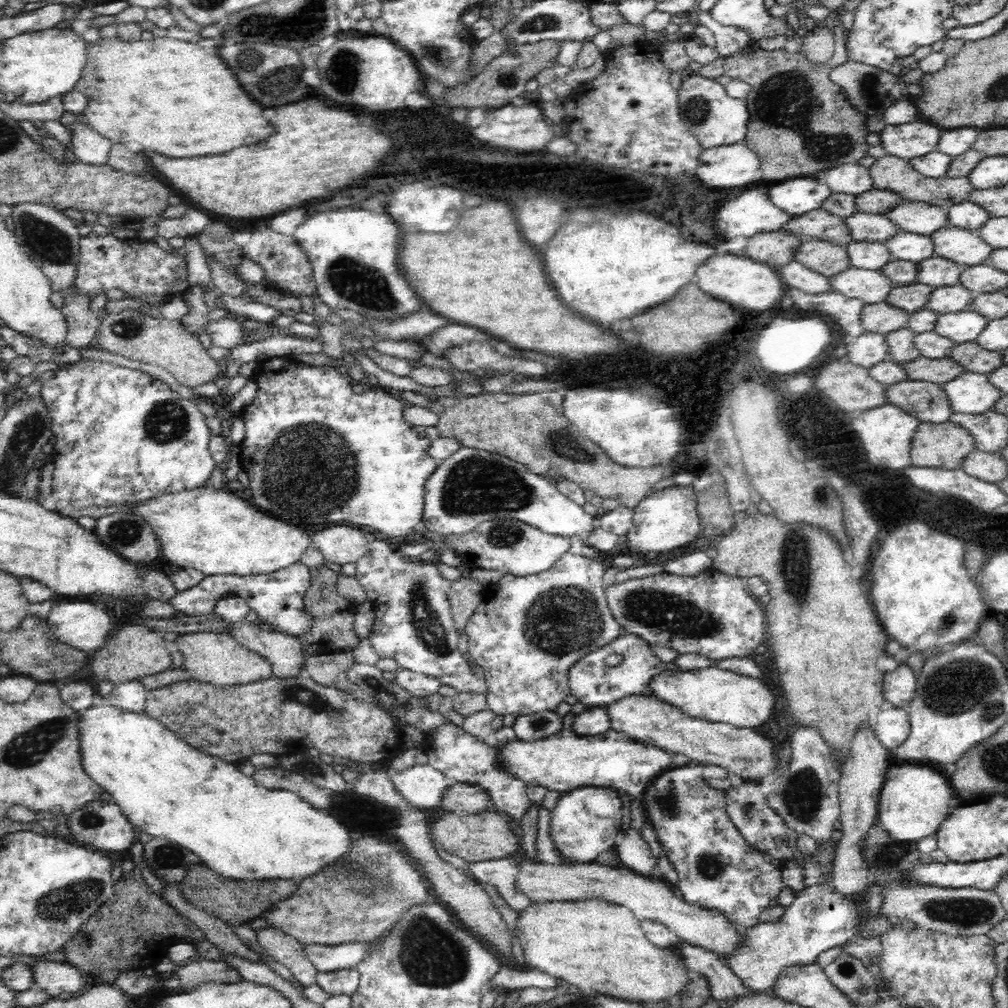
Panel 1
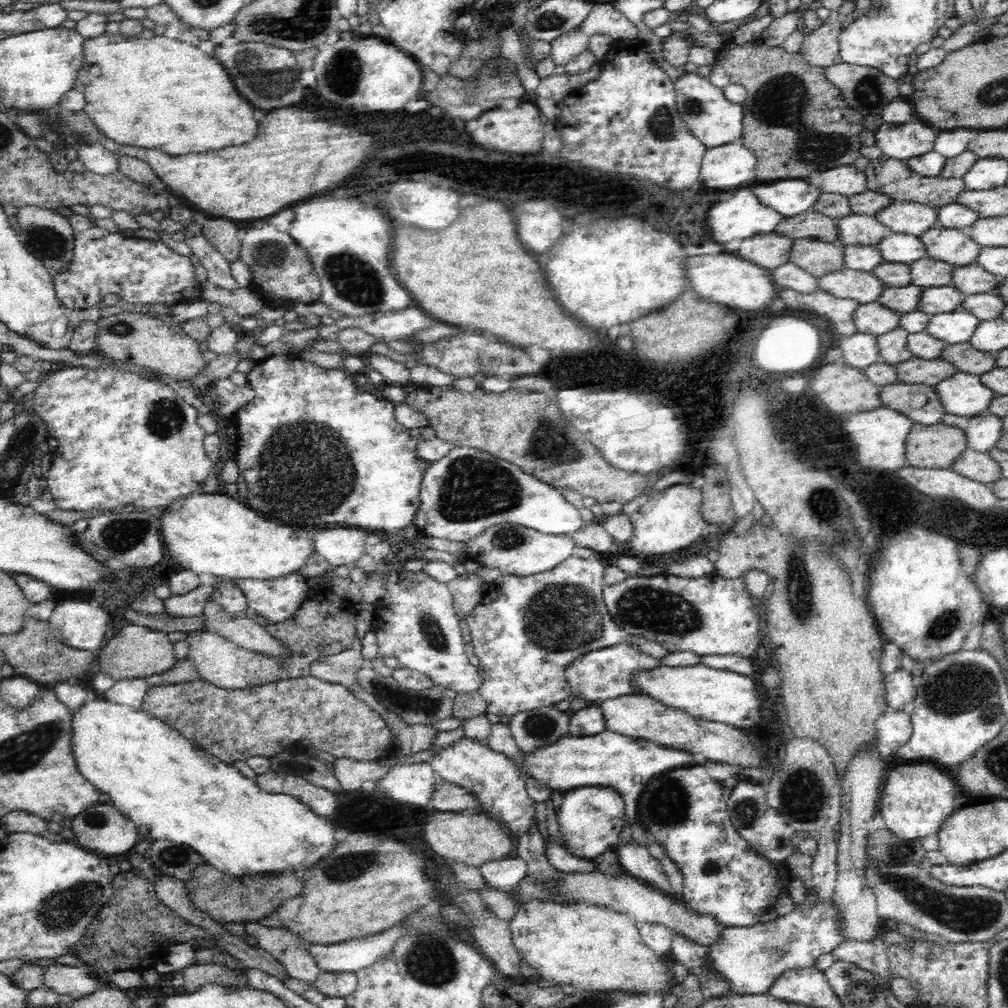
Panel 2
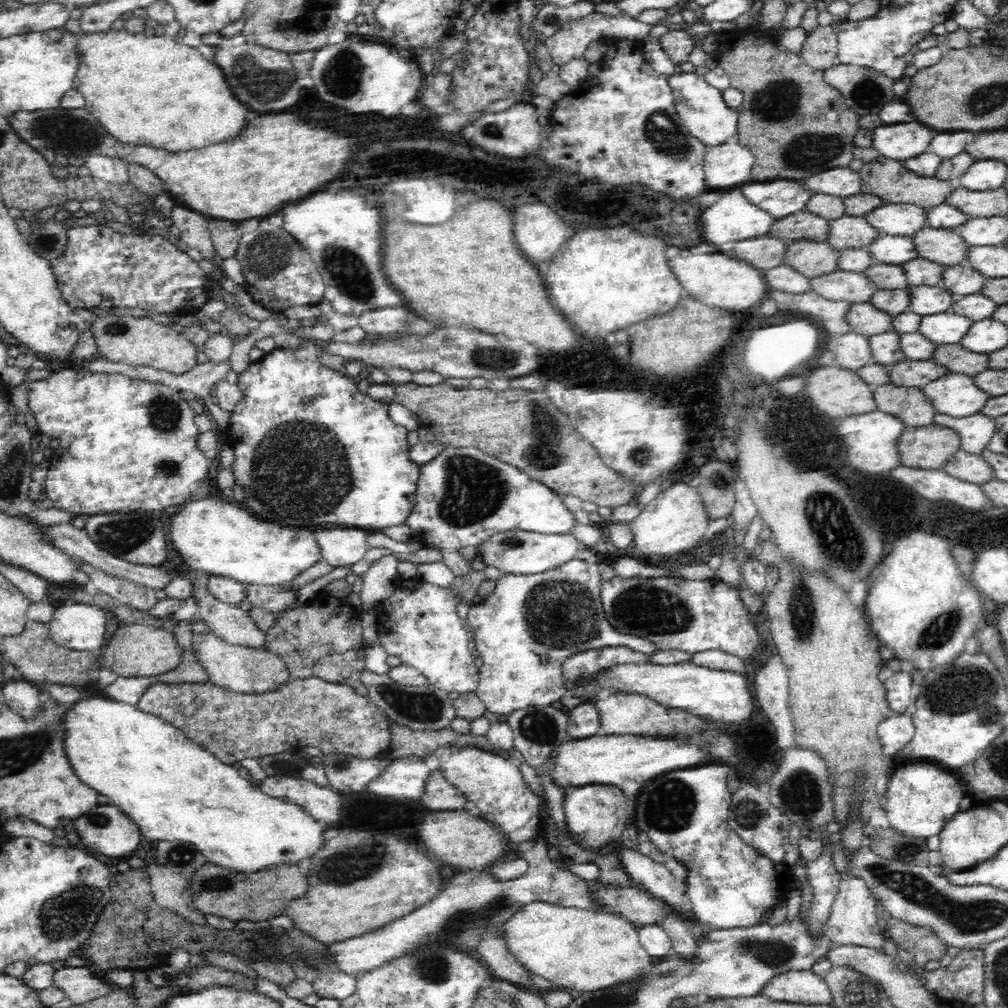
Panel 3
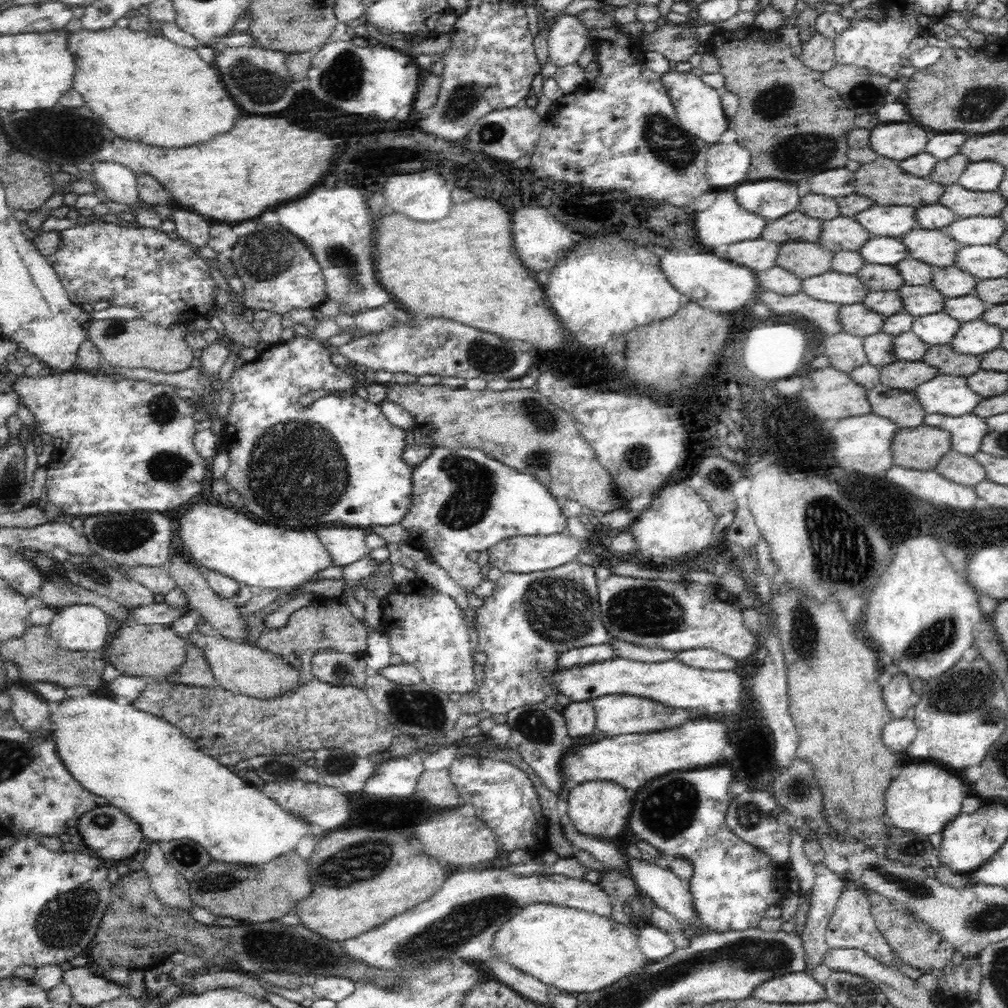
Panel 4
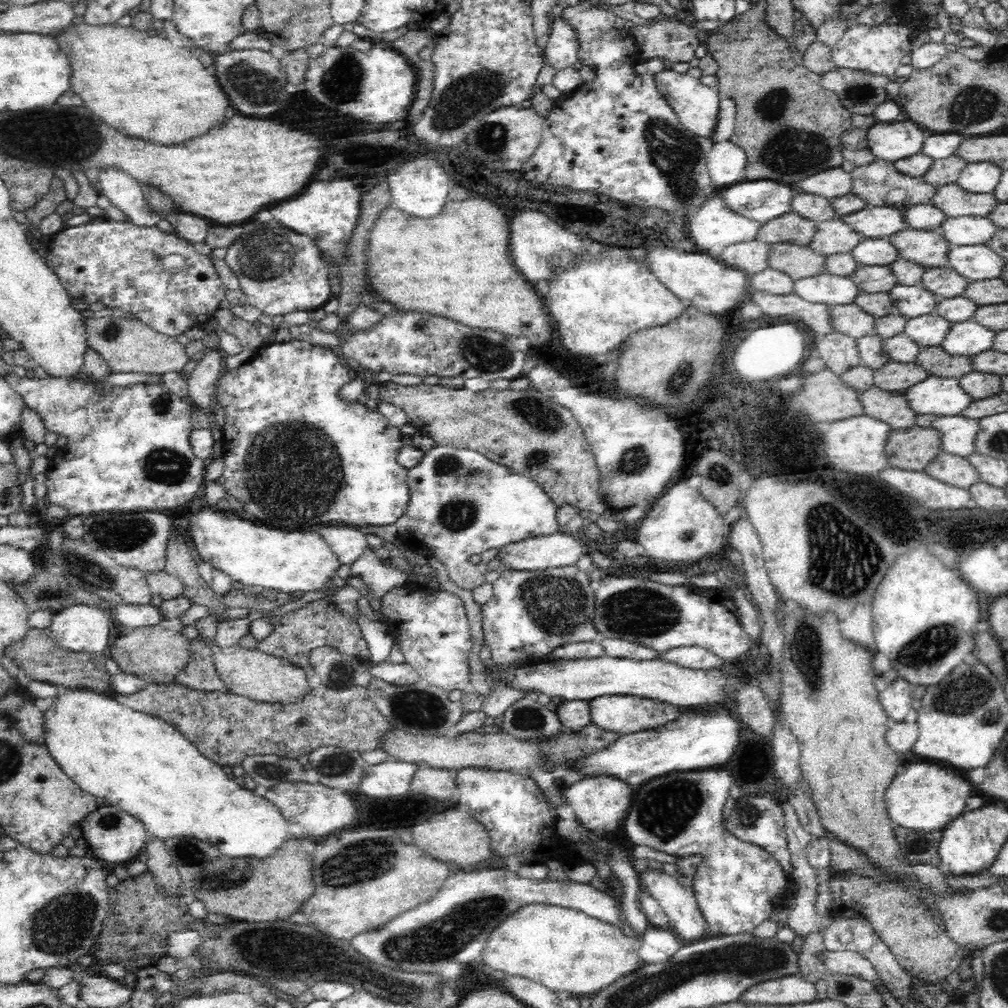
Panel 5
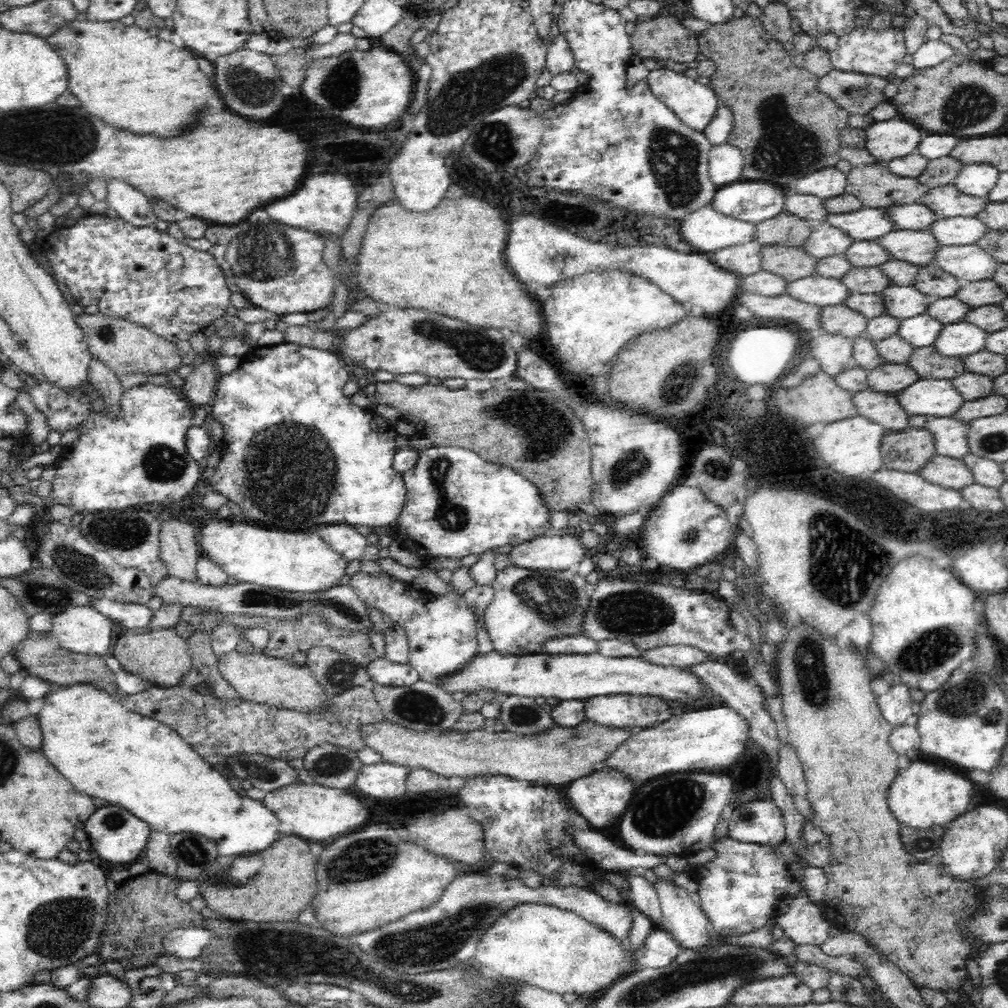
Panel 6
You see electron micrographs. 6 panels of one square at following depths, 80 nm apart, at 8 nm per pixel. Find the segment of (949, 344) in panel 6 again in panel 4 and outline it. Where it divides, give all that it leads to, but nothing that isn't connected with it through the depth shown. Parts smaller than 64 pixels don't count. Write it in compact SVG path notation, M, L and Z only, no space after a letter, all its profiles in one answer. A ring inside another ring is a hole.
M984 319L971 320L962 324L950 345L962 354L983 355L1000 349L1002 334L1002 328L996 324L990 324Z

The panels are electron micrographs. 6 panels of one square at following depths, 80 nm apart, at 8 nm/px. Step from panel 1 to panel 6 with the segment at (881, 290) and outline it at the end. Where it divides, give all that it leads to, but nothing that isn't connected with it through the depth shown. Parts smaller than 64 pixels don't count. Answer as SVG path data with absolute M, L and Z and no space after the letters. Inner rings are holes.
M818 275L790 283L786 292L795 299L821 307L844 305L853 293L841 279Z

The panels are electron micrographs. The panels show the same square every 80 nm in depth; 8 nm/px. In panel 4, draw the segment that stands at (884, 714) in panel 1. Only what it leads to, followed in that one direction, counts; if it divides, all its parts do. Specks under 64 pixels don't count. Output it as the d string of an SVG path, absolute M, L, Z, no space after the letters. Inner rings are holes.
M892 717L881 730L881 739L890 754L905 751L917 735L917 724L910 718Z

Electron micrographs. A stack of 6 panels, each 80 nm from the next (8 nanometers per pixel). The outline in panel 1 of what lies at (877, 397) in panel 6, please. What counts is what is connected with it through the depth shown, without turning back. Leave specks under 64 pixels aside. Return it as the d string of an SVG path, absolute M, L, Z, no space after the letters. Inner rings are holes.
M908 379L888 385L888 401L916 415L921 422L943 423L954 412L944 385Z

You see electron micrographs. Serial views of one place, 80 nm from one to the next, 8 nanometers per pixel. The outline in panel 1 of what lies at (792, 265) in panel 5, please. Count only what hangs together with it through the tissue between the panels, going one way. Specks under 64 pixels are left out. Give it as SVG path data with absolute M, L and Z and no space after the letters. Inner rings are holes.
M804 238L795 260L830 278L852 267L846 245L812 238Z

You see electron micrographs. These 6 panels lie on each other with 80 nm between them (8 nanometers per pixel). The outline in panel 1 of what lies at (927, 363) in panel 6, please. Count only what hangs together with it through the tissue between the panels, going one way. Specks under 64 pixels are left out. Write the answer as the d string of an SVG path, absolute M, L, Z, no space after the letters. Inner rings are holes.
M976 341L956 343L956 348L952 348L948 356L956 359L967 371L987 375L1004 364L1003 351L988 350Z

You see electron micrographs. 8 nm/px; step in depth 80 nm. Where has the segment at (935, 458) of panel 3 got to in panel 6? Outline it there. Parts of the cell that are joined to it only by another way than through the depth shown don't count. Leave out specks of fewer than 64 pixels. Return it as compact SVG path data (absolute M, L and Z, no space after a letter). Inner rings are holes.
M909 427L904 431L888 431L882 438L882 460L888 468L919 472L936 454L935 446L934 434L926 428Z

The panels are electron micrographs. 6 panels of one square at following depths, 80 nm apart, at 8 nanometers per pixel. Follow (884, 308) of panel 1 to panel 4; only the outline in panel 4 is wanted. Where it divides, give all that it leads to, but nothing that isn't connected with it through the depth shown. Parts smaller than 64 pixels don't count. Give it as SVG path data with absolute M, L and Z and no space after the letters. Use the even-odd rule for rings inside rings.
M864 303L845 304L838 312L844 331L854 336L869 337L884 331L886 317Z

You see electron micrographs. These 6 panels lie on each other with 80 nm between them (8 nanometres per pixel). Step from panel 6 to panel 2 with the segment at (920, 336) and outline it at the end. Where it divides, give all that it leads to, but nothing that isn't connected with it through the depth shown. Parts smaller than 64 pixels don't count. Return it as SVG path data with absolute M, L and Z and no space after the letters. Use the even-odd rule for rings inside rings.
M958 310L930 315L926 330L930 335L944 341L946 345L955 345L970 341L973 332L976 332L976 328L980 326L980 322L976 315Z

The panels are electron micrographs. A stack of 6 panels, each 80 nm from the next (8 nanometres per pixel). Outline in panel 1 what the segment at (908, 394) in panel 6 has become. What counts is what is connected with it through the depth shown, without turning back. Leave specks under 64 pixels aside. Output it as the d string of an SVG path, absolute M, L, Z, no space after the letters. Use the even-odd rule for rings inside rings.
M966 371L944 384L952 409L957 413L984 414L994 409L994 404L1005 394L990 383L987 374Z

